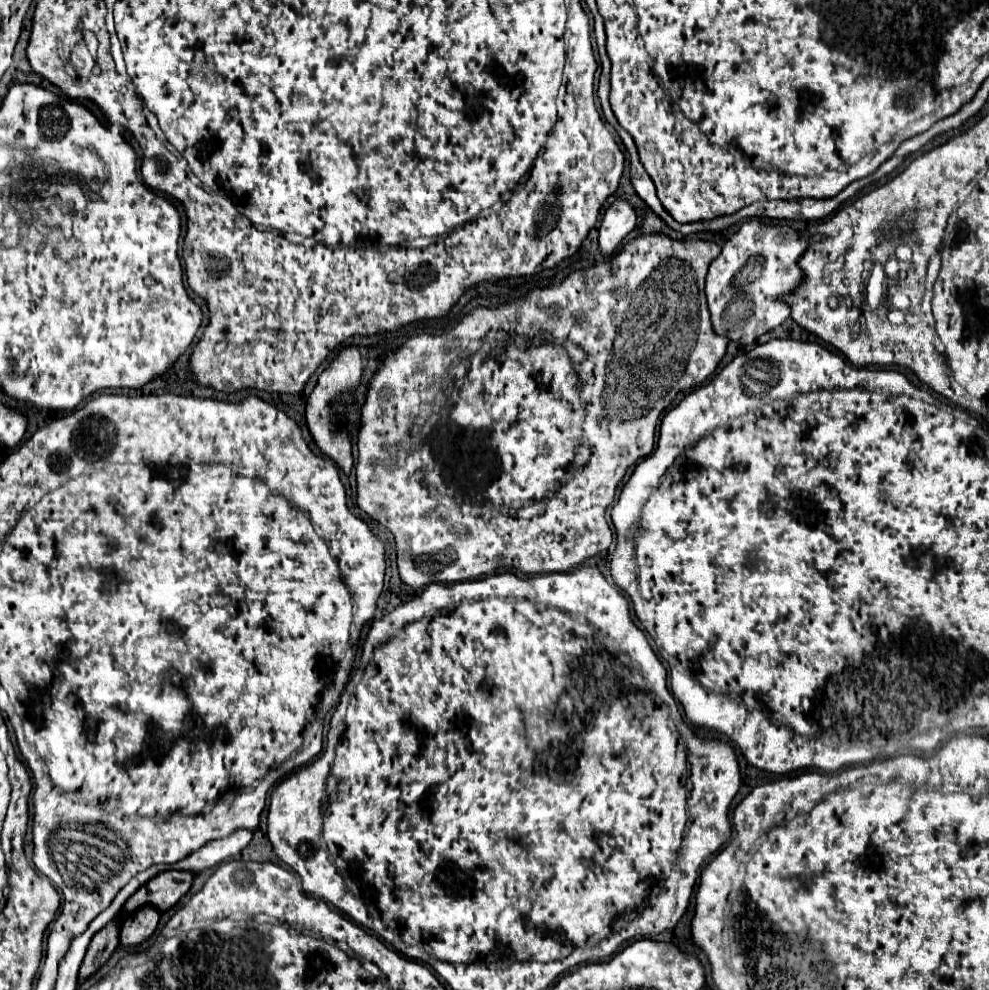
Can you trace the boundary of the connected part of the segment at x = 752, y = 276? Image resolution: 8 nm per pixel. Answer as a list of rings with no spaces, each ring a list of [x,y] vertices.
[[[747,220],[741,224],[739,232],[733,234],[725,244],[717,260],[711,262],[707,278],[705,278],[705,294],[711,312],[713,332],[725,336],[737,344],[753,344],[765,332],[781,326],[789,318],[789,308],[783,302],[775,302],[777,296],[783,296],[795,290],[795,282],[803,282],[801,268],[797,266],[797,258],[805,252],[809,242],[799,240],[799,232],[787,226],[765,226],[759,220]]]

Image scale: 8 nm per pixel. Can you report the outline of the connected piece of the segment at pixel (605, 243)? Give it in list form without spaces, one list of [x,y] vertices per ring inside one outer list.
[[[617,200],[613,202],[599,226],[599,252],[601,256],[611,256],[621,240],[635,228],[635,210],[629,202]]]

